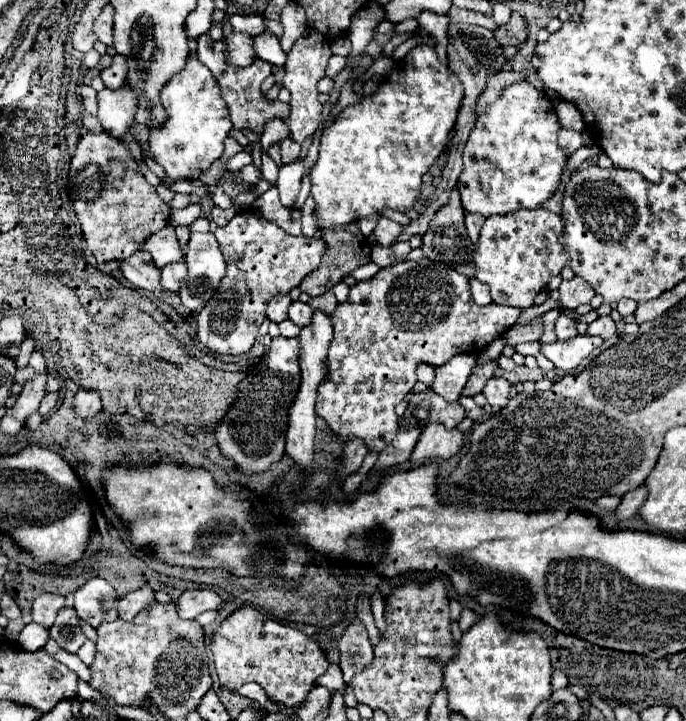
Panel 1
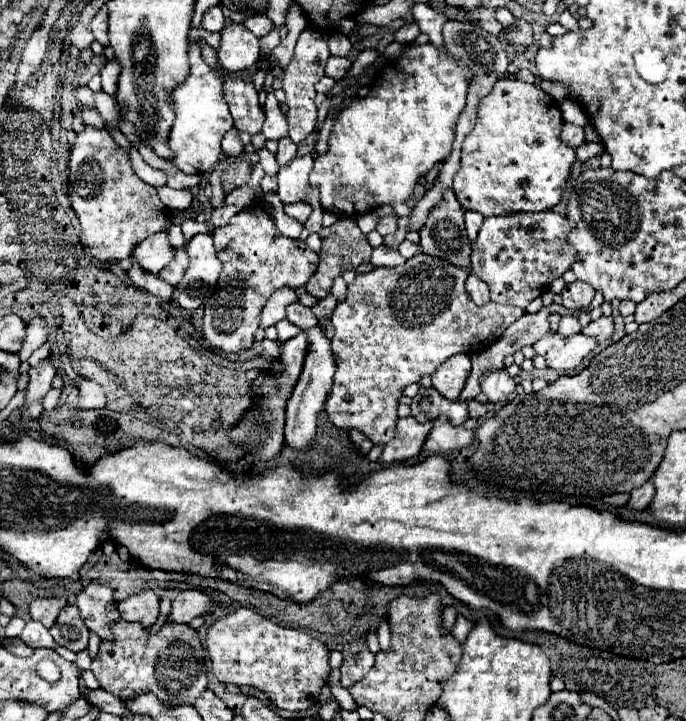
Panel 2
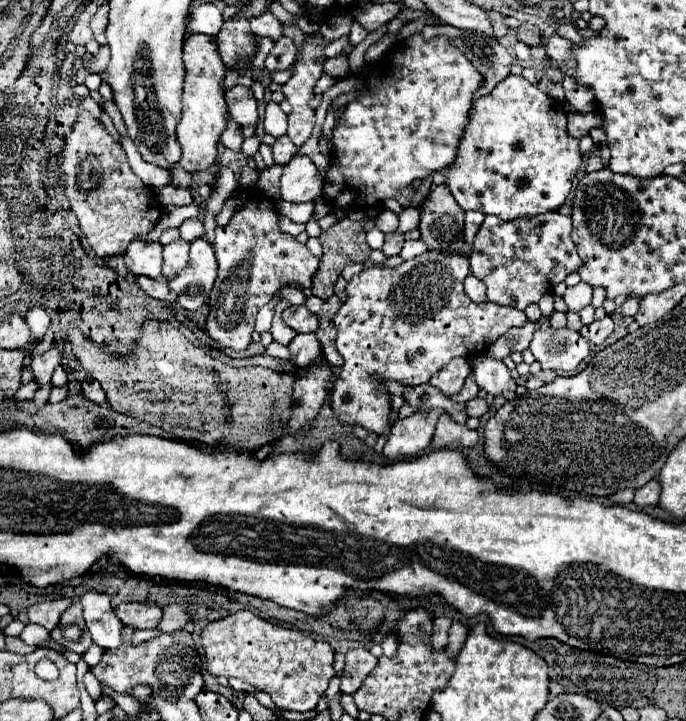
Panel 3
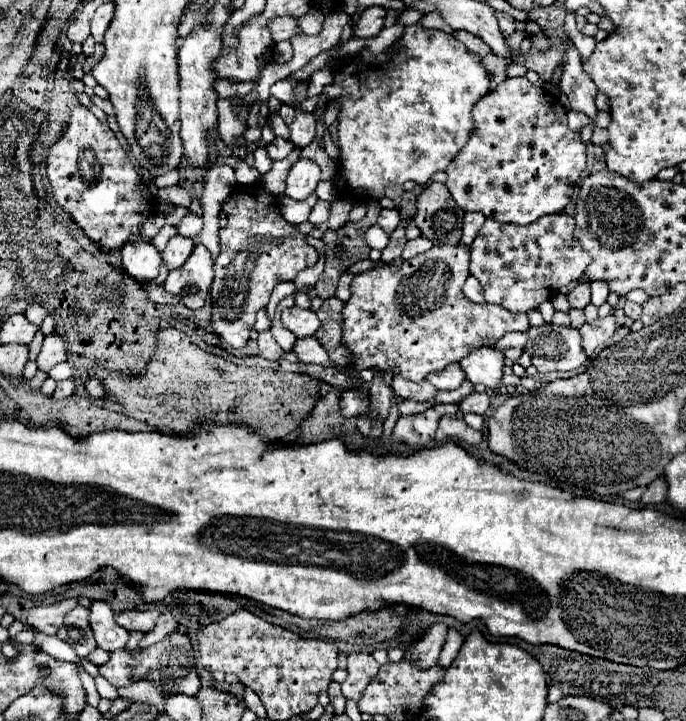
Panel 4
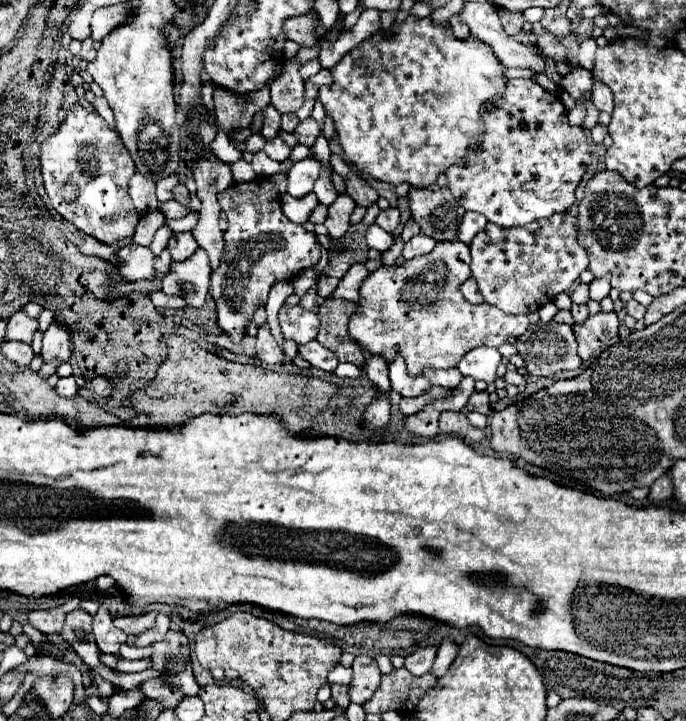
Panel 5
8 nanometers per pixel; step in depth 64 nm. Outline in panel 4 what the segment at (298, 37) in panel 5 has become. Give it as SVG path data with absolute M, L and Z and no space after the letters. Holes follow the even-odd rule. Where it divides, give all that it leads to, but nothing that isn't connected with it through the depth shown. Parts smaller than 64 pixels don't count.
M280 16L270 20L270 32L274 34L274 40L290 40L298 34L302 34L302 30L298 28L298 20L294 16Z

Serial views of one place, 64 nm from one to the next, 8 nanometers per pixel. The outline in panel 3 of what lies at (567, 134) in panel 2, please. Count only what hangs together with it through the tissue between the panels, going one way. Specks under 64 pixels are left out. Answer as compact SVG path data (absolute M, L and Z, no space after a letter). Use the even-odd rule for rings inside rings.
M598 112L590 114L568 114L568 134L574 138L582 138L588 130L602 126L602 116Z

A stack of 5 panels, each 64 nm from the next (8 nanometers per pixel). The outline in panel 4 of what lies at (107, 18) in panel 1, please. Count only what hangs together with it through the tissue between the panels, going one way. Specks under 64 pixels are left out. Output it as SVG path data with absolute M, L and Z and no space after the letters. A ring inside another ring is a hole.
M102 4L96 8L94 12L94 18L92 18L92 36L96 42L102 42L104 38L104 32L108 30L110 22L114 18L114 4Z

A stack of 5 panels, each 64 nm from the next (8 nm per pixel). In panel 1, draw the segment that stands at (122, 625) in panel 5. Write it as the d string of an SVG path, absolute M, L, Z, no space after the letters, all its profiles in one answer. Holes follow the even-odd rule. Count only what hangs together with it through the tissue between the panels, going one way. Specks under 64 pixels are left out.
M144 586L118 600L118 614L122 620L132 622L140 610L148 608L150 602L154 602L154 590L150 586Z

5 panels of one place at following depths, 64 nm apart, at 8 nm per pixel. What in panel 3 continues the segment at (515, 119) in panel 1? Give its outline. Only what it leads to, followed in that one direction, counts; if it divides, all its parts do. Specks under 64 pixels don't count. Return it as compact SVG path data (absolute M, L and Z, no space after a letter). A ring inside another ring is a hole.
M510 74L488 96L476 100L470 114L470 124L466 126L458 156L450 166L446 184L462 210L478 210L502 220L532 218L558 210L566 202L582 160L584 156L578 148L578 140L566 130L566 110L562 102L554 100L538 86L532 86L522 76Z

